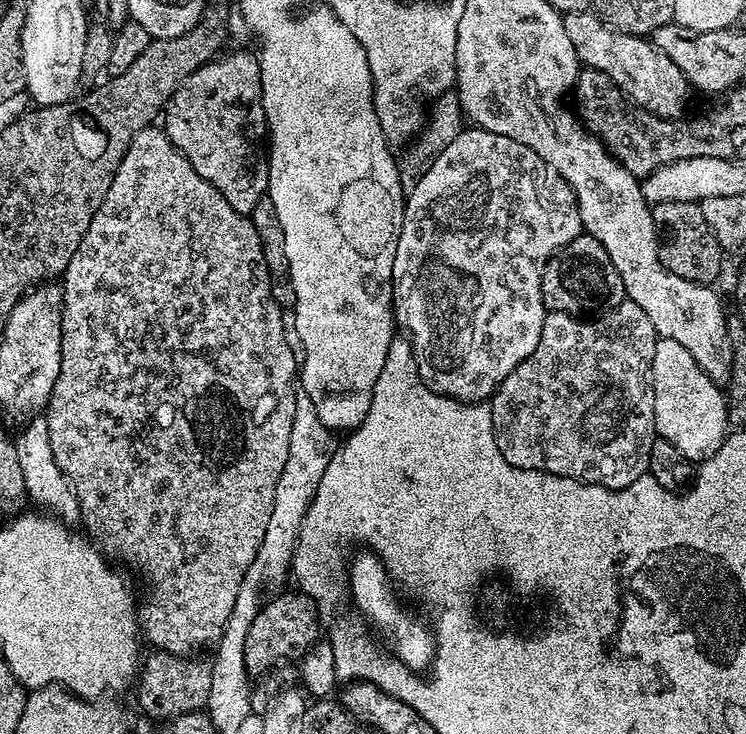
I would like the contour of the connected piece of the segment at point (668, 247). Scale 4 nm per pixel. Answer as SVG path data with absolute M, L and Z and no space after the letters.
M662 202L651 205L651 209L662 266L670 270L670 274L686 278L686 282L715 285L724 268L726 253L718 238L714 238L710 226L706 226L700 205L694 202Z

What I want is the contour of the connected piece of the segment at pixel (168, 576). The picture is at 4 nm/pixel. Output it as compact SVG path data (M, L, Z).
M149 126L134 134L114 174L114 182L110 182L110 190L106 190L106 198L102 198L102 206L98 206L90 230L86 230L86 238L82 238L82 246L74 250L74 258L70 258L70 266L66 266L62 287L62 366L46 409L54 462L58 462L58 470L62 470L76 491L79 523L84 524L83 531L92 543L109 561L121 560L144 575L148 583L148 604L141 603L138 608L143 639L147 643L149 640L153 649L175 656L203 653L200 652L203 648L211 649L219 644L230 610L234 610L242 578L246 570L250 570L250 562L254 562L262 538L266 538L266 526L274 510L274 490L278 490L278 478L282 478L282 466L286 466L290 454L290 426L294 426L298 399L298 358L286 343L286 317L272 297L272 283L258 230L254 230L249 217L238 214L238 210L190 166L188 159L170 142L163 127Z

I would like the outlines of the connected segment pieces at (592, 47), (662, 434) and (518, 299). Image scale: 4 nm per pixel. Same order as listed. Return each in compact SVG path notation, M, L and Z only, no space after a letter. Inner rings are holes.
M592 10L567 13L564 25L581 65L606 74L606 78L610 78L616 89L623 92L636 107L645 108L663 120L680 120L685 115L683 112L688 108L689 82L682 70L678 70L678 66L674 66L666 54L657 50L651 39L618 32Z
M657 339L652 359L652 389L657 437L673 444L687 460L693 462L707 462L711 456L716 456L718 450L724 447L726 433L730 428L728 402L721 385L713 382L702 370L702 366L694 362L694 354L690 354L686 346L673 340Z
M465 127L446 146L432 157L430 163L419 173L416 185L407 193L404 202L404 217L400 223L398 238L398 254L394 254L394 270L392 271L392 310L397 325L405 328L407 339L412 345L412 353L416 359L416 369L424 385L439 396L449 396L451 400L459 400L465 404L484 402L499 388L500 383L517 368L522 361L530 358L542 338L542 326L546 309L542 294L542 274L549 260L565 248L574 238L582 235L580 211L574 190L560 177L549 164L544 161L530 146L522 146L522 142L514 142L514 138L506 138L502 134L494 134L485 128Z

